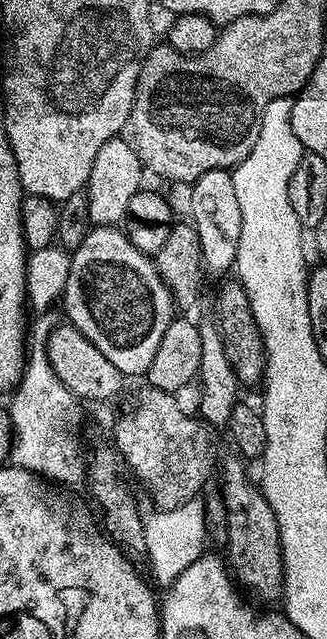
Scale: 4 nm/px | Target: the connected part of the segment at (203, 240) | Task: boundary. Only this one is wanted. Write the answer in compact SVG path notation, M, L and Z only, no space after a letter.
M211 169L191 184L189 211L193 228L199 233L199 245L203 253L203 267L213 275L224 276L234 270L239 253L239 233L243 229L243 217L239 214L239 200L235 194L235 181L228 170Z

